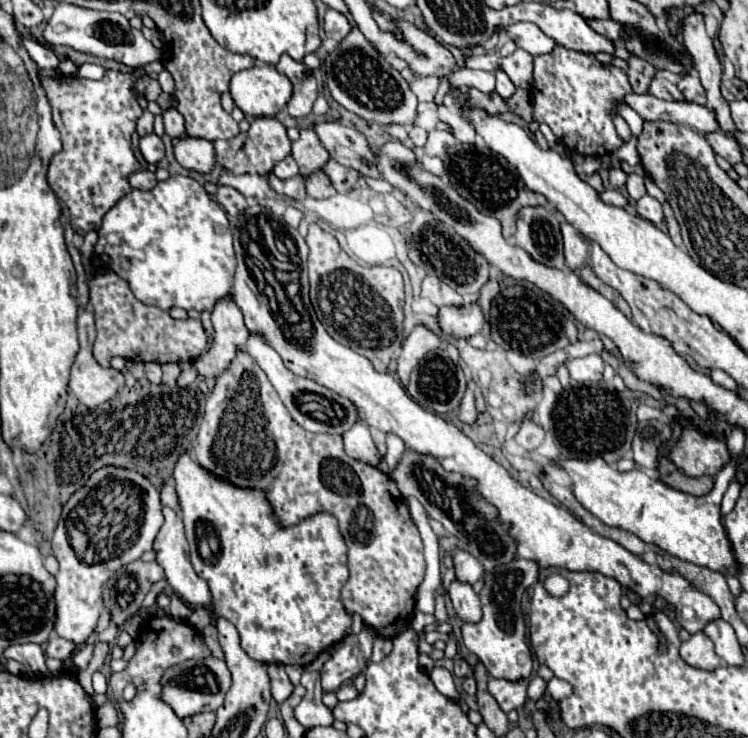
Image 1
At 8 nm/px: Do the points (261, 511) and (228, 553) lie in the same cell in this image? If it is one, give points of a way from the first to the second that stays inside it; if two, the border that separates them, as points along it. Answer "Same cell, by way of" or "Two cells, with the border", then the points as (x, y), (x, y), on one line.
Same cell, by way of (233, 513)

